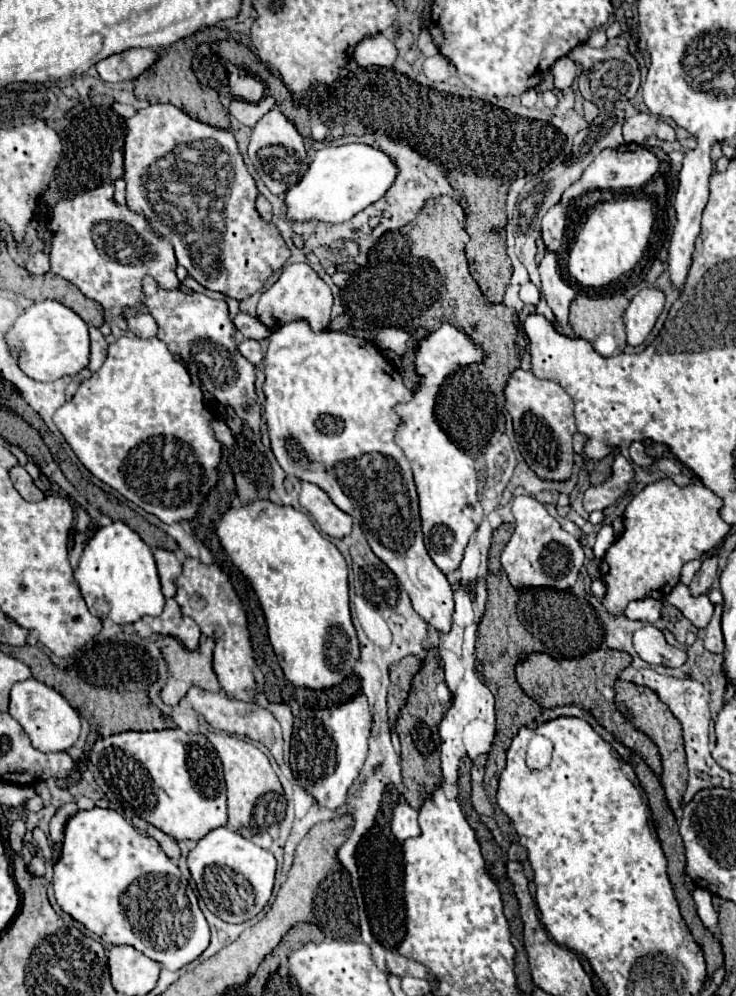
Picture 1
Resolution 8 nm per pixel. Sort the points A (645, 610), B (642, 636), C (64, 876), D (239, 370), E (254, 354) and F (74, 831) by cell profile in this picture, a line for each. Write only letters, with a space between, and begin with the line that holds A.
A
B
C F
D
E

